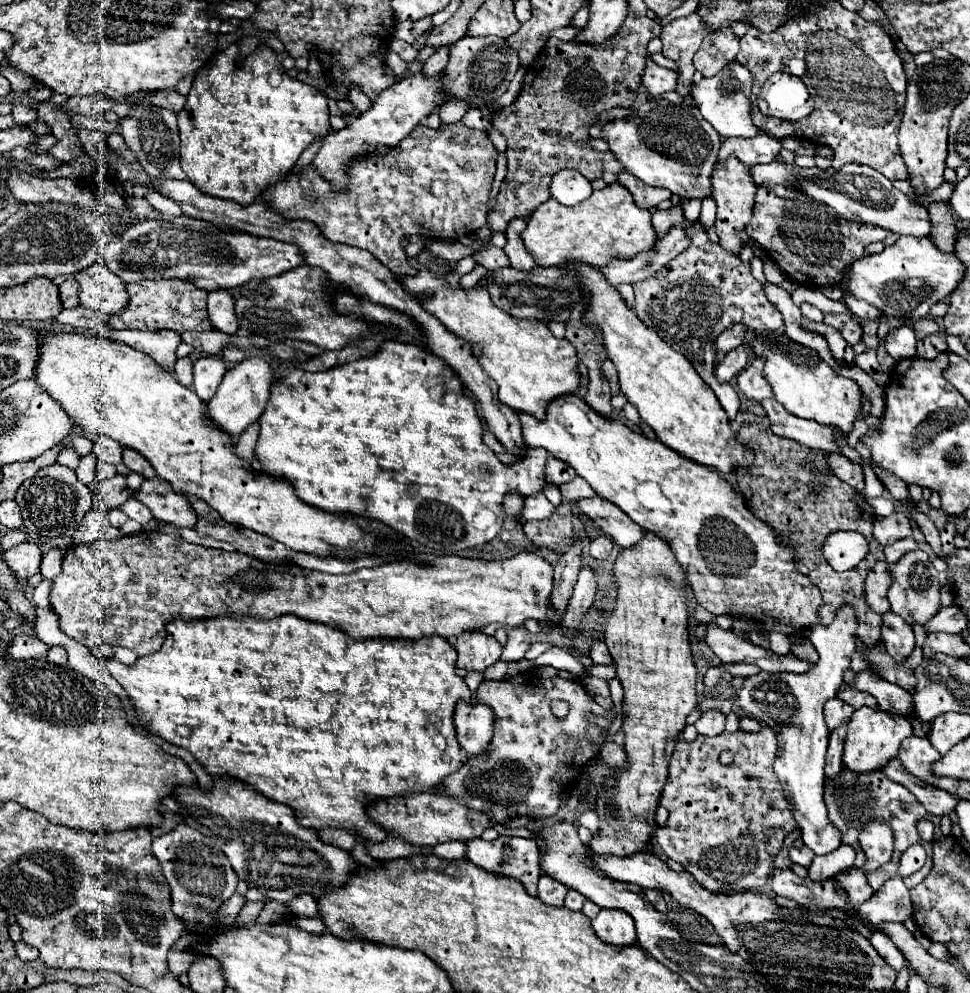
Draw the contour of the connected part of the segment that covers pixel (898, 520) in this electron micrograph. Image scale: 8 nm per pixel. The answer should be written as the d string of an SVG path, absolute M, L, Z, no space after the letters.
M892 513L888 517L874 517L874 539L880 545L892 545L912 533L910 519L904 513Z

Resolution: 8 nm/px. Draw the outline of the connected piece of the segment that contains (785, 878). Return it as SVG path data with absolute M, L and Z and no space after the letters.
M776 871L772 875L772 889L780 897L794 899L798 905L816 905L820 909L838 907L844 911L856 911L856 907L850 907L846 901L846 893L842 885L834 879L826 881L812 881L802 879L794 871Z

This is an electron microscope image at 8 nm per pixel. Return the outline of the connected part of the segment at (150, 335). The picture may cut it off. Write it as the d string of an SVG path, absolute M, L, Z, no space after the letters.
M104 329L102 333L98 331L100 337L104 339L114 339L114 341L122 341L128 343L130 347L150 355L154 361L158 361L164 369L172 371L174 363L176 363L176 347L182 343L180 333L176 331L114 331L114 329Z

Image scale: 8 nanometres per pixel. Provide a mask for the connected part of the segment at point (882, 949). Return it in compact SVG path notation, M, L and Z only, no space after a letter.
M880 931L874 933L874 935L870 937L870 943L872 943L872 947L888 961L888 965L892 965L896 971L904 969L904 965L906 965L904 953L900 953L900 949L896 949L894 941L892 941L886 933L880 933Z

